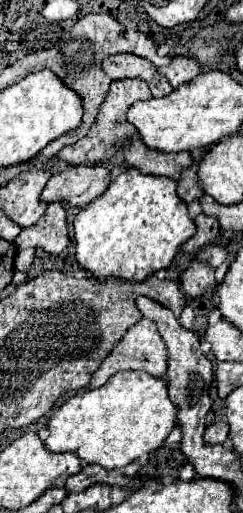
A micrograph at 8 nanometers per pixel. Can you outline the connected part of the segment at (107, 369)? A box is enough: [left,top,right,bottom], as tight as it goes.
[89,317,167,389]

